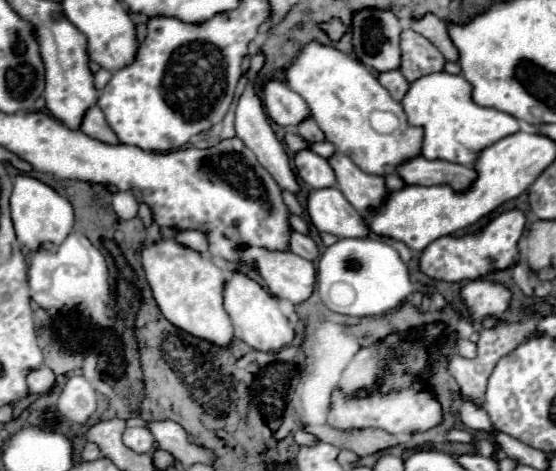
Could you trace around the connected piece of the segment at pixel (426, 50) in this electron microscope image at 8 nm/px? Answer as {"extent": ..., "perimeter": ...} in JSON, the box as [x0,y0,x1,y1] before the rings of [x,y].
{"extent":[401,28,445,84],"perimeter":[[[407,28],[401,34],[401,74],[405,80],[411,84],[419,80],[421,76],[433,74],[433,72],[443,72],[445,58],[443,54],[419,32]]]}

